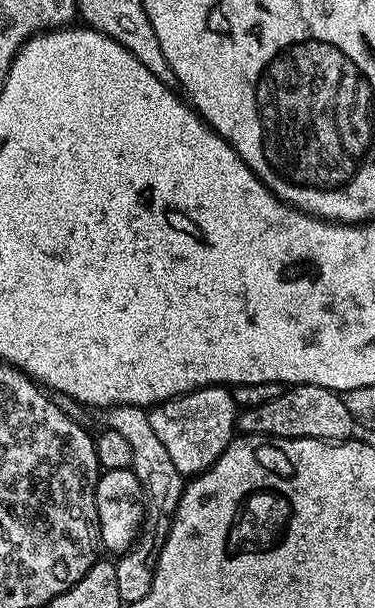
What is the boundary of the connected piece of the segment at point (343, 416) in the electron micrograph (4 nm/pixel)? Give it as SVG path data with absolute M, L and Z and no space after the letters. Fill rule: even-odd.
M308 383L288 386L281 397L273 397L273 401L240 410L237 415L240 432L248 435L275 435L278 439L346 441L356 434L355 423L357 417L348 409L347 400L340 392Z

